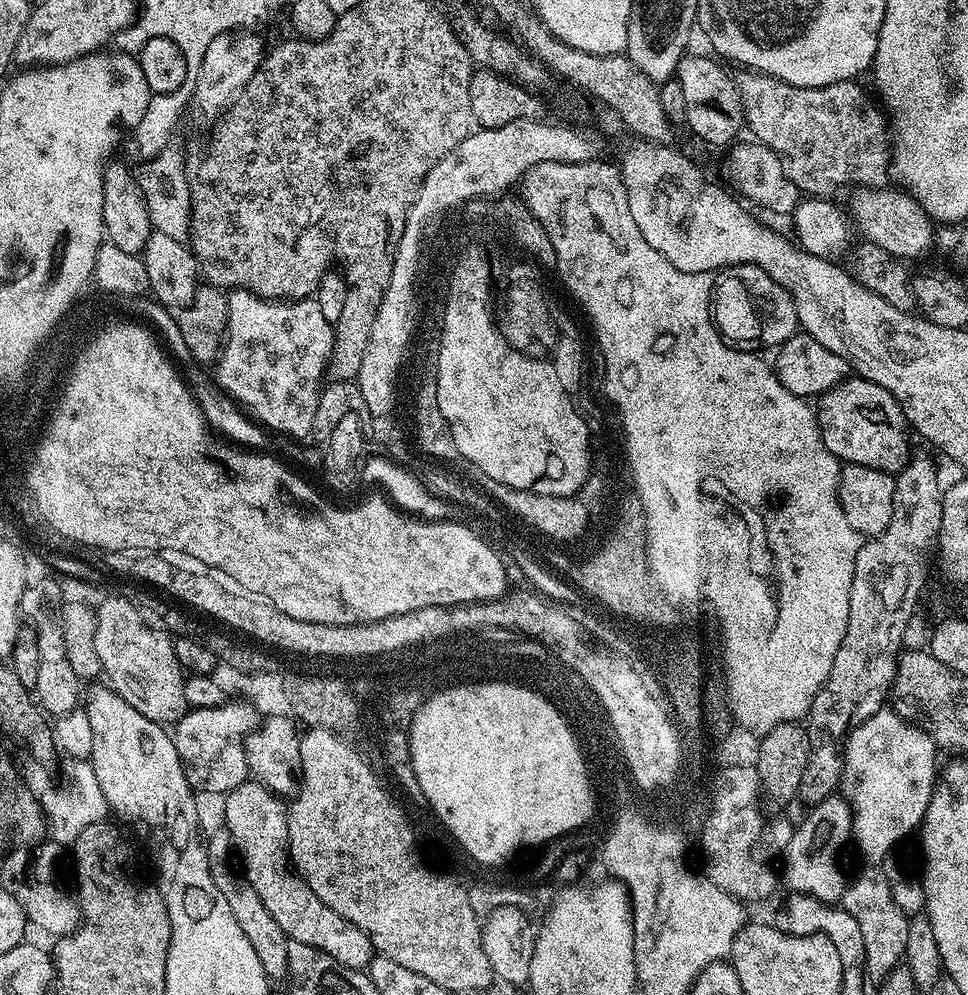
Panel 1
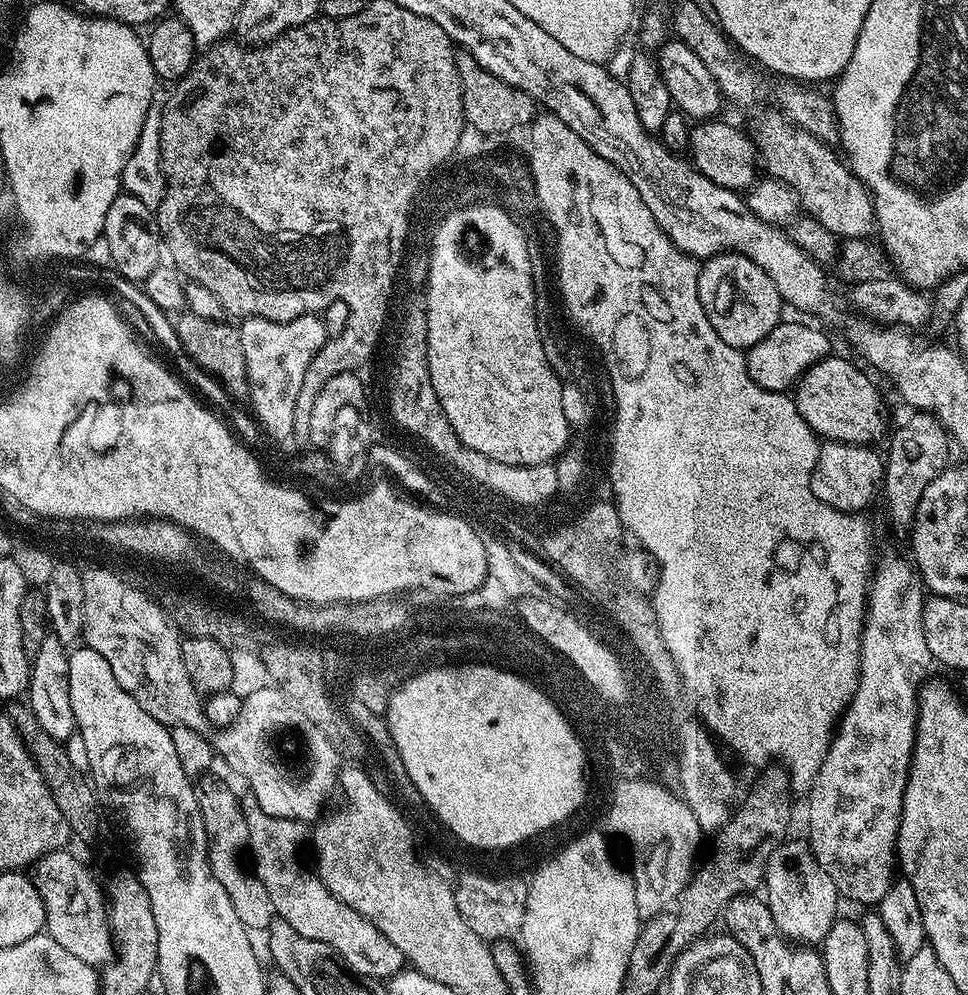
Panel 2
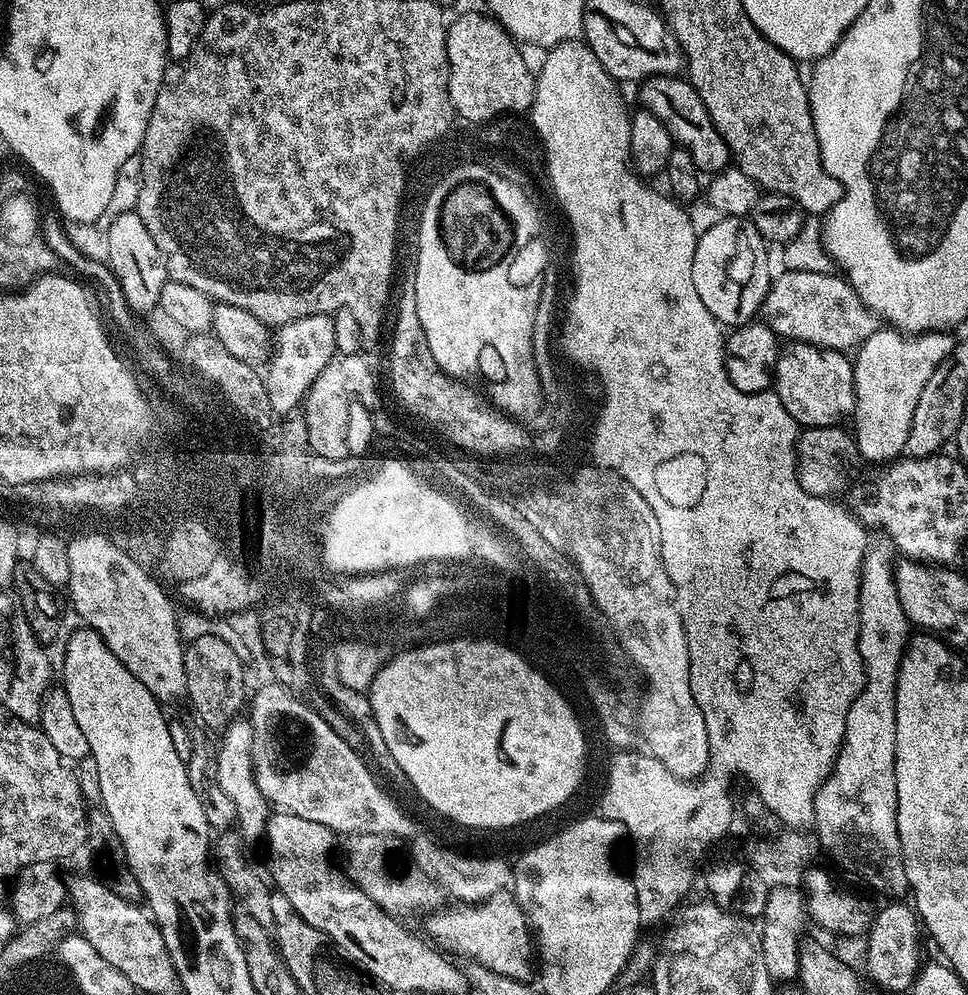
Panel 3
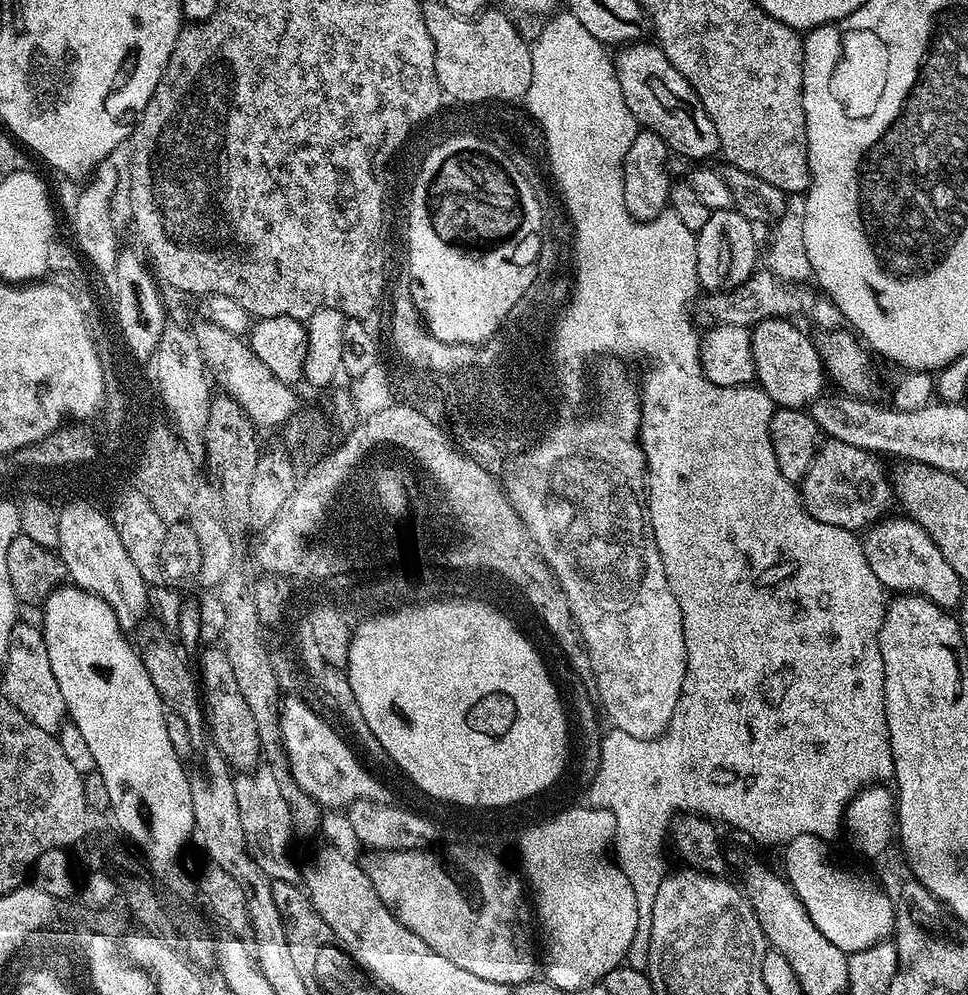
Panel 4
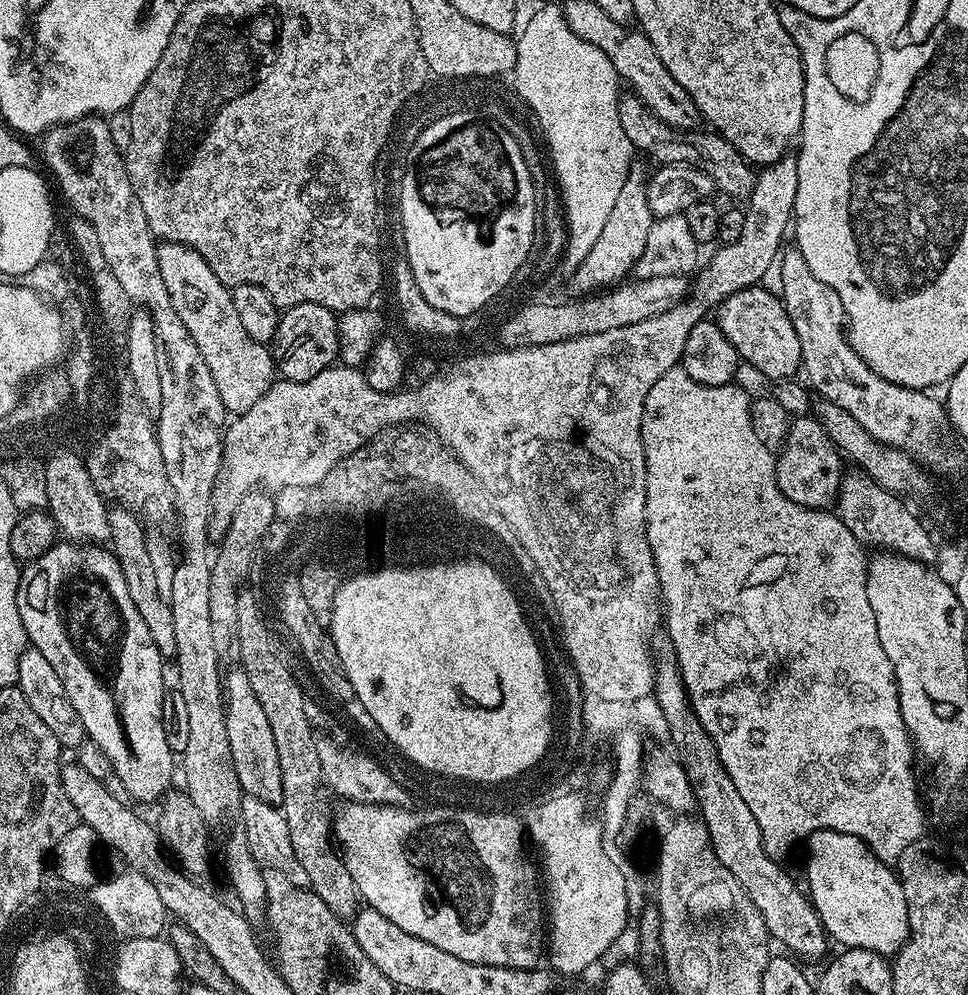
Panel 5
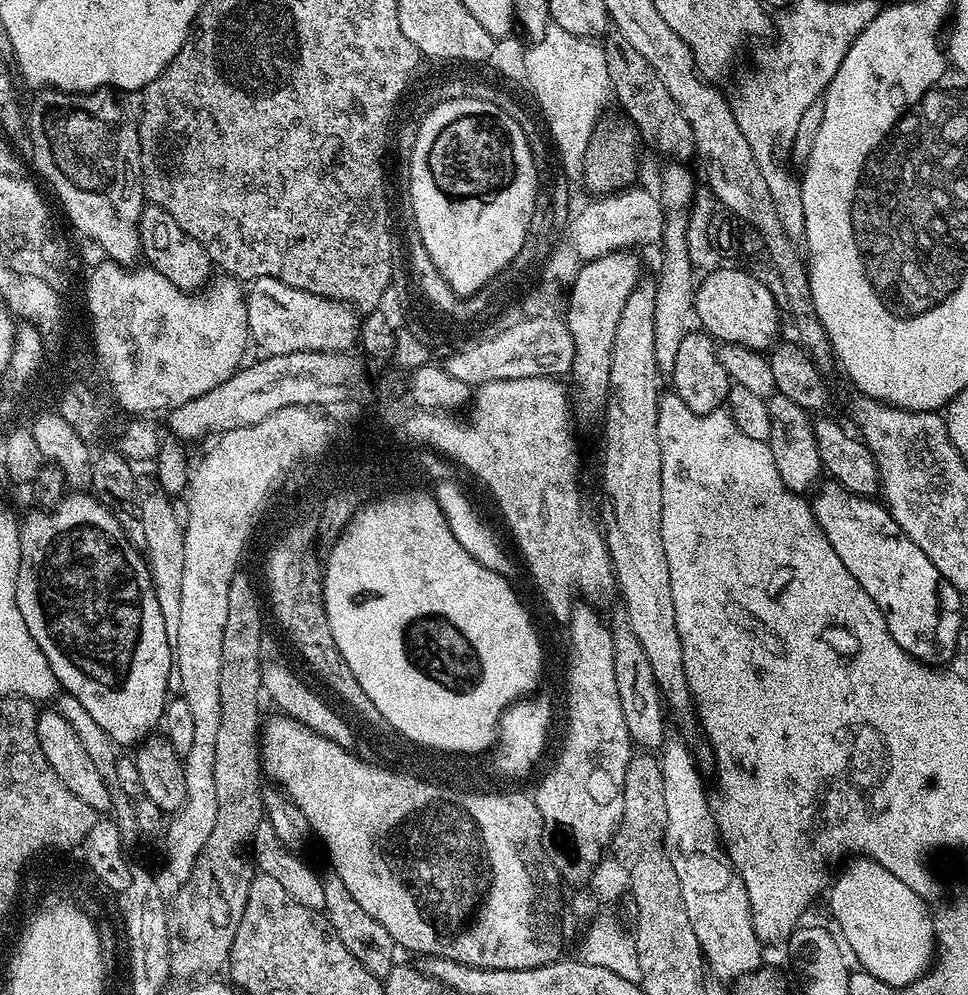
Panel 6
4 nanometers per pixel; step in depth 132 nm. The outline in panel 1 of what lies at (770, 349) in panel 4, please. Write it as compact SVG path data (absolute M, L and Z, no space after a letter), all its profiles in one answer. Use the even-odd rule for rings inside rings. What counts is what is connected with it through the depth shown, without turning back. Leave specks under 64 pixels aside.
M852 374L819 397L815 414L826 450L844 464L870 466L889 474L898 473L907 466L910 425L900 402L890 390Z

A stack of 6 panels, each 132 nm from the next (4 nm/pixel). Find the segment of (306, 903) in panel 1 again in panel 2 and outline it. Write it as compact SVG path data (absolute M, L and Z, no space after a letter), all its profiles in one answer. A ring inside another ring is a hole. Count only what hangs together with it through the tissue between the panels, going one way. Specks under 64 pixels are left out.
M251 794L245 795L242 803L248 827L250 860L256 877L262 882L262 886L266 886L266 894L270 894L276 915L290 922L290 926L294 926L298 934L326 942L360 976L391 978L403 972L406 961L402 950L398 950L398 946L394 946L394 942L390 942L390 938L386 938L386 934L382 934L378 926L362 918L358 910L350 910L346 902L334 898L334 894L326 890L315 871L308 869L307 872L304 869L304 864L300 861L300 847L306 844L305 825L298 820L274 818L274 814L266 814L266 810L258 806Z

